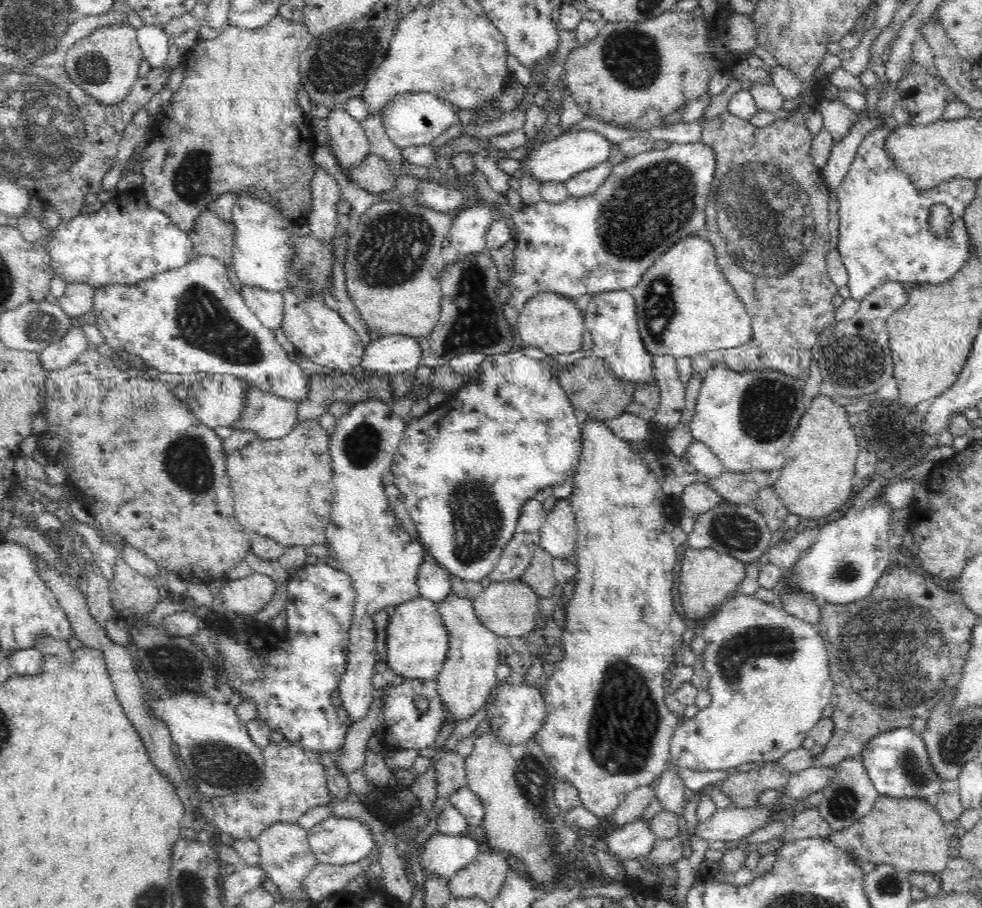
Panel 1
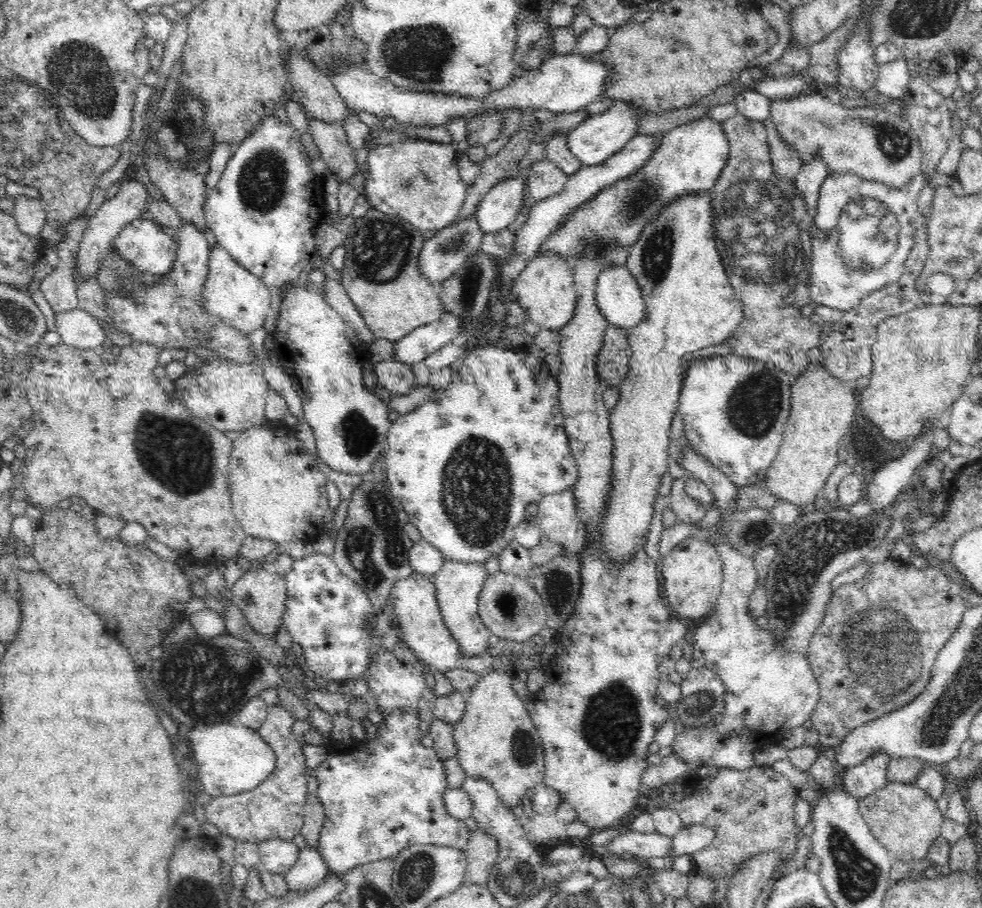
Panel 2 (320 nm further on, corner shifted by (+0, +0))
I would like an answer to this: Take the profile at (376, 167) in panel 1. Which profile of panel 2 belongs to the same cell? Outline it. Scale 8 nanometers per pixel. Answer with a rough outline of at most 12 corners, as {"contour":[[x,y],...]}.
{"contour":[[309,117],[308,132],[341,182],[358,171],[340,123]]}

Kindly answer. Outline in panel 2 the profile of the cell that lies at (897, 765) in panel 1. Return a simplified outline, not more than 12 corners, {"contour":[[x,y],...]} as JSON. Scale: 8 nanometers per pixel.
{"contour":[[876,752],[845,768],[838,785],[858,799],[888,783],[890,759]]}

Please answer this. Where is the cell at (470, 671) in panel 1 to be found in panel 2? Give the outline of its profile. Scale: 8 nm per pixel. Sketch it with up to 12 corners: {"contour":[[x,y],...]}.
{"contour":[[445,558],[434,575],[440,613],[462,655],[493,634],[479,615],[485,563]]}

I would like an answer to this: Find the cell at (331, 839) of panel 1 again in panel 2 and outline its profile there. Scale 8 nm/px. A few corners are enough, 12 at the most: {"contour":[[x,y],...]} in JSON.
{"contour":[[423,662],[366,674],[384,723],[313,775],[331,873],[414,844],[458,850],[444,761],[419,736]]}

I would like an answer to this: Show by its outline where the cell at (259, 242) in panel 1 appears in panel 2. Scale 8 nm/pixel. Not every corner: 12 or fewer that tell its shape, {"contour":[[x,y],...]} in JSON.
{"contour":[[266,116],[208,188],[217,243],[272,289],[326,214],[292,123]]}

